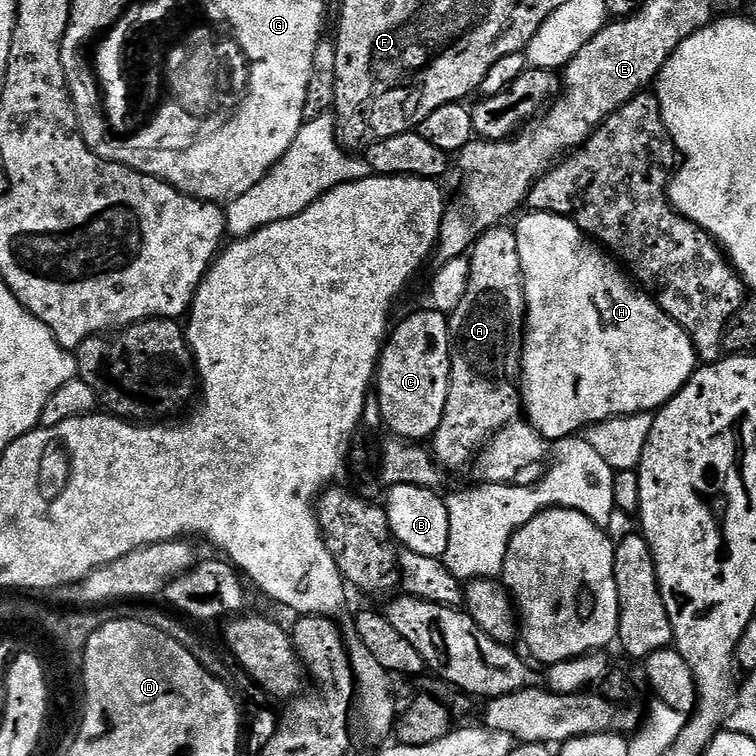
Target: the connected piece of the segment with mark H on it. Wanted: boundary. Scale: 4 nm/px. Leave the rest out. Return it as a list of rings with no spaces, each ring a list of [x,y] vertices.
[[[529,211],[527,215],[521,215],[514,224],[526,309],[526,331],[522,336],[522,412],[528,415],[527,423],[545,441],[560,442],[613,416],[655,413],[663,408],[684,389],[698,367],[696,348],[686,330],[661,310],[639,283],[572,220],[554,212]]]

